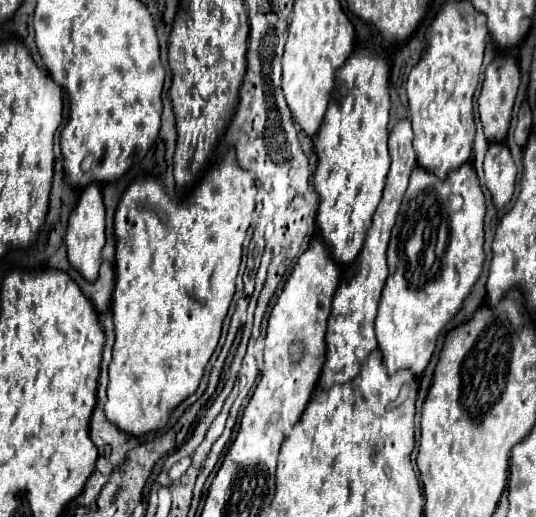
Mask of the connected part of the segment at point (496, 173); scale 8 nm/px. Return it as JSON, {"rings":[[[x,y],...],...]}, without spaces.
{"rings":[[[489,143],[489,151],[483,161],[485,187],[493,195],[495,207],[505,207],[515,191],[517,169],[511,151],[505,143]]]}

